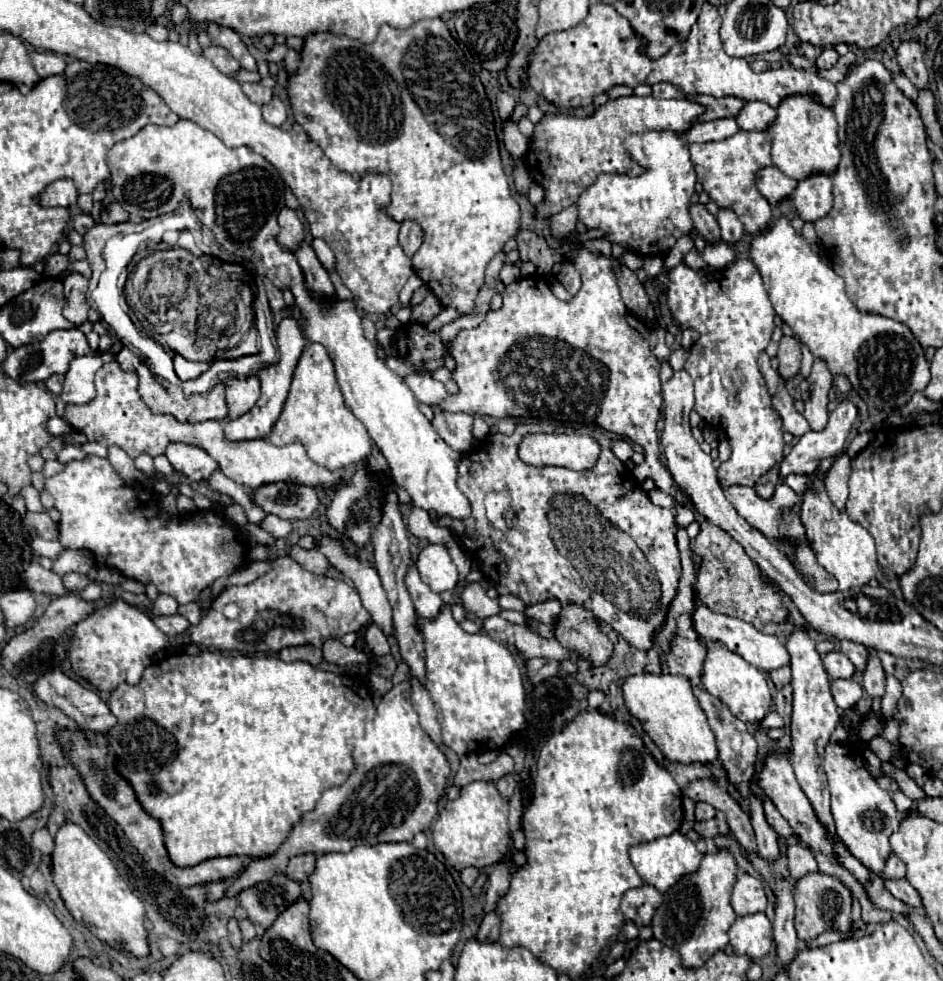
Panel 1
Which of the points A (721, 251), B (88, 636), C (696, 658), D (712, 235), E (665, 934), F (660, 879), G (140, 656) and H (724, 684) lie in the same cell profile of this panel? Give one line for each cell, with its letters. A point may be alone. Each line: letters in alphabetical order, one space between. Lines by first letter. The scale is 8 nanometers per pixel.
A
B G
C
D
E
F
H

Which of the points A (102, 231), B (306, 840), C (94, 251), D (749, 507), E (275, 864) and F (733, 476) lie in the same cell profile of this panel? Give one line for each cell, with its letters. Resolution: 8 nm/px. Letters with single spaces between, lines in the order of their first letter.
A C
B E
D
F

